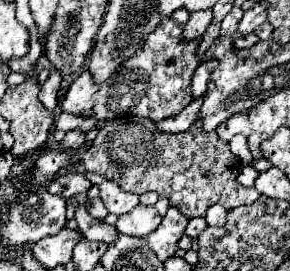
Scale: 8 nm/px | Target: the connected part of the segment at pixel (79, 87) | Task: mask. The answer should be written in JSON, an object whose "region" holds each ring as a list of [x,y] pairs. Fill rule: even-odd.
{"region":[[[163,19],[159,27],[147,35],[143,49],[127,59],[105,85],[93,85],[89,71],[83,71],[69,85],[61,109],[75,115],[95,115],[99,121],[115,119],[119,115],[151,117],[153,121],[173,117],[193,99],[189,83],[199,67],[197,47],[199,41],[181,41],[181,25]]]}

